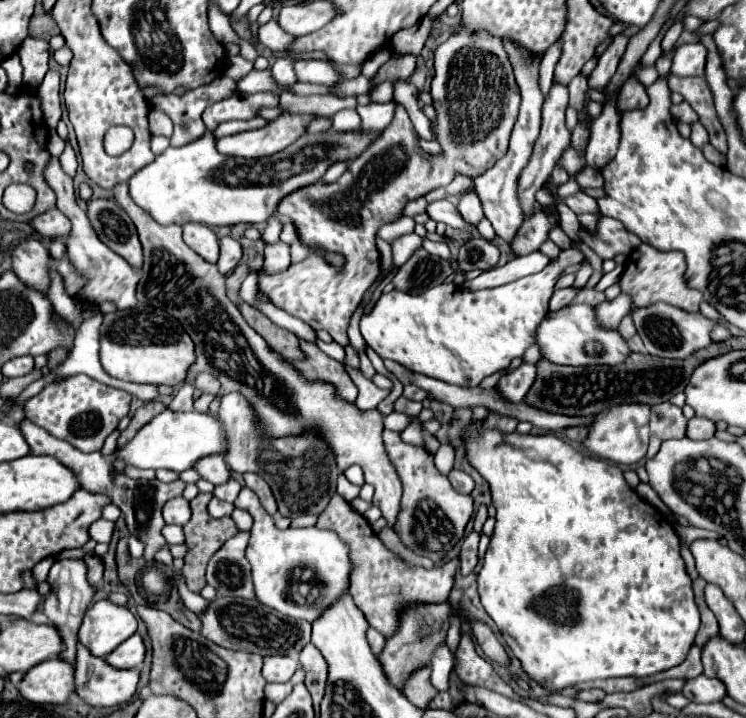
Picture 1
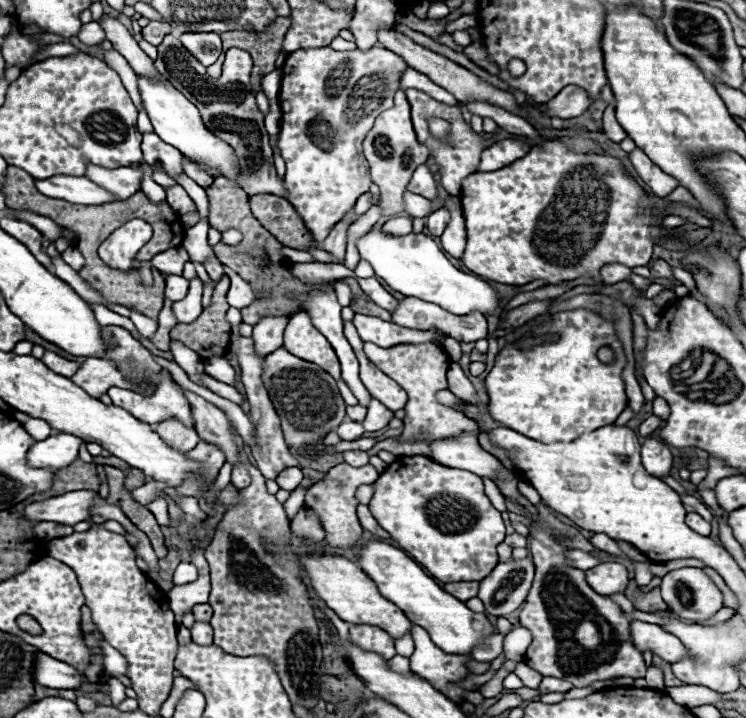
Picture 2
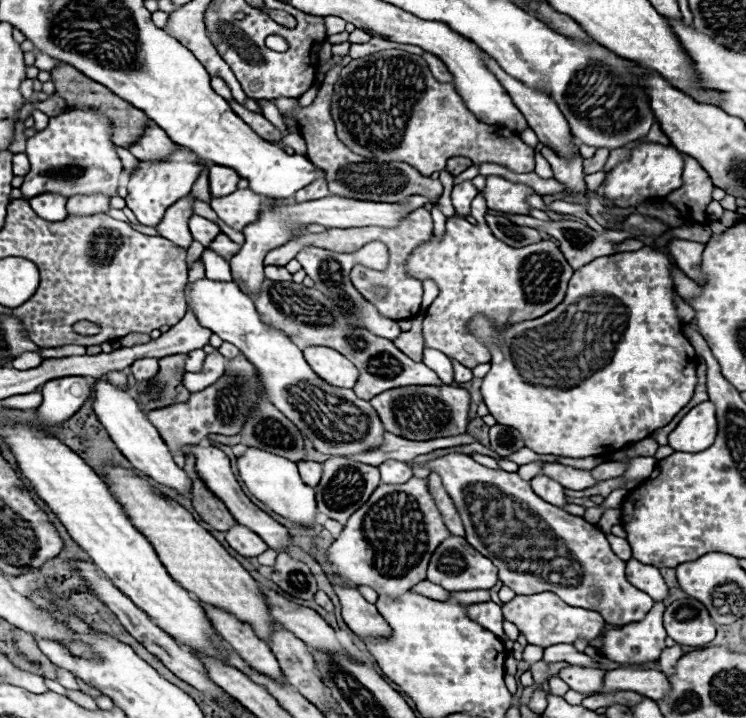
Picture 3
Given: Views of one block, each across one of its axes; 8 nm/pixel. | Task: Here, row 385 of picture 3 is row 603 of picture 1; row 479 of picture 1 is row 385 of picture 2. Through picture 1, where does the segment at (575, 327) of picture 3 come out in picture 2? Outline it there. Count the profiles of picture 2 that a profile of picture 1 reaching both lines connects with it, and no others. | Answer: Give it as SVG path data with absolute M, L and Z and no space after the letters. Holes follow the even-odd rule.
M572 310L552 314L550 320L532 326L526 336L542 336L558 332L558 342L546 342L532 350L520 350L508 344L496 356L496 364L484 380L488 394L488 414L532 440L540 442L570 442L572 438L592 432L600 426L614 424L626 408L626 392L622 370L626 356L616 338L614 324L590 310ZM602 346L614 350L614 362L604 364L596 352Z

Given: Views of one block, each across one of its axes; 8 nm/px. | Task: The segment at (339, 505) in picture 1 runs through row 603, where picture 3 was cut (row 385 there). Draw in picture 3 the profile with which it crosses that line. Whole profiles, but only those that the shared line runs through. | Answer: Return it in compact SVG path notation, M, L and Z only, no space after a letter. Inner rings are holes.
M264 278L254 302L262 318L274 328L284 330L298 348L326 346L334 348L336 352L344 354L350 362L354 362L362 376L362 386L354 386L354 392L364 400L372 400L384 390L402 386L442 386L442 380L428 366L404 356L390 340L378 338L364 328L348 326L340 310L332 306L326 300L326 296L314 288L306 288L294 282L272 282Z

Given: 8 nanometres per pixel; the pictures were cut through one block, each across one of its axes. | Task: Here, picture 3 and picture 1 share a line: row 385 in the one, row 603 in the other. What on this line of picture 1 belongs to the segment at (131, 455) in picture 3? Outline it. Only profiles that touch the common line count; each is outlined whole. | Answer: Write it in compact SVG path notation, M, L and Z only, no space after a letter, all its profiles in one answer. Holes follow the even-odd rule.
M100 600L86 610L78 628L78 640L90 654L106 656L136 632L136 624L138 620L128 608Z

